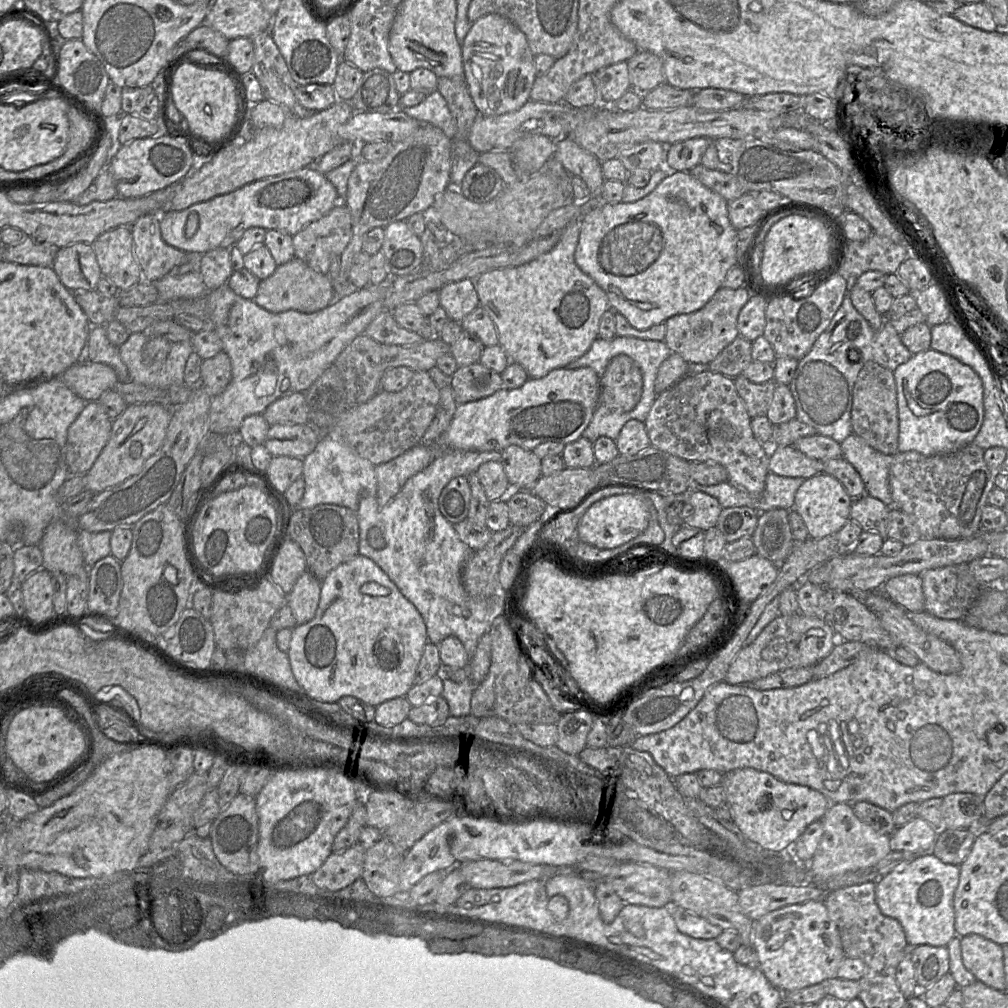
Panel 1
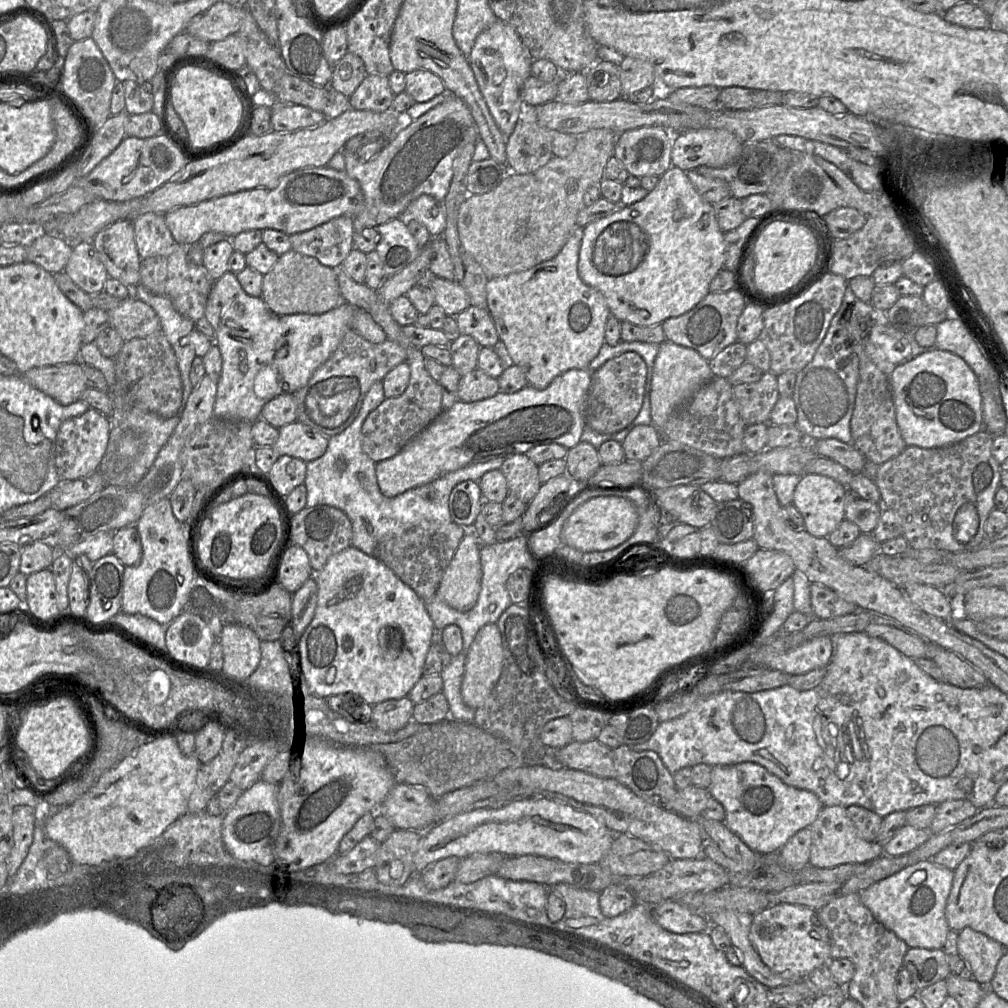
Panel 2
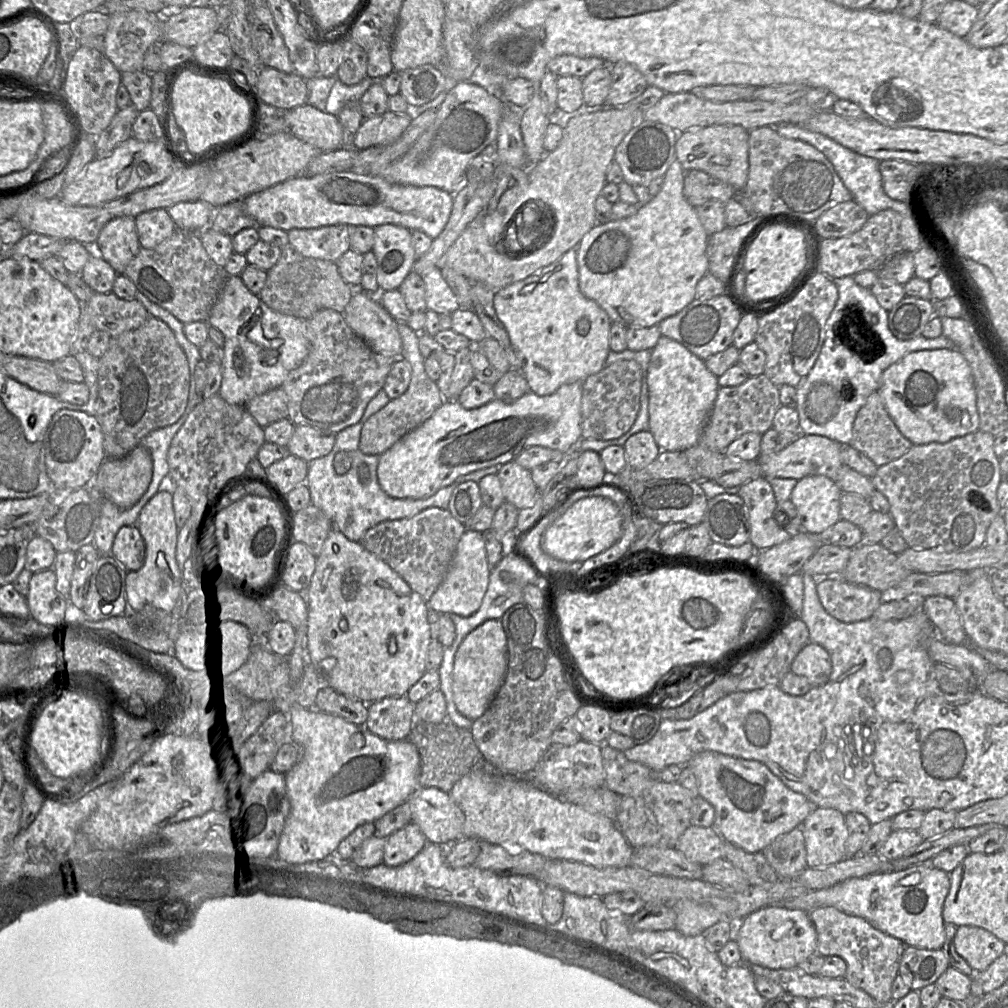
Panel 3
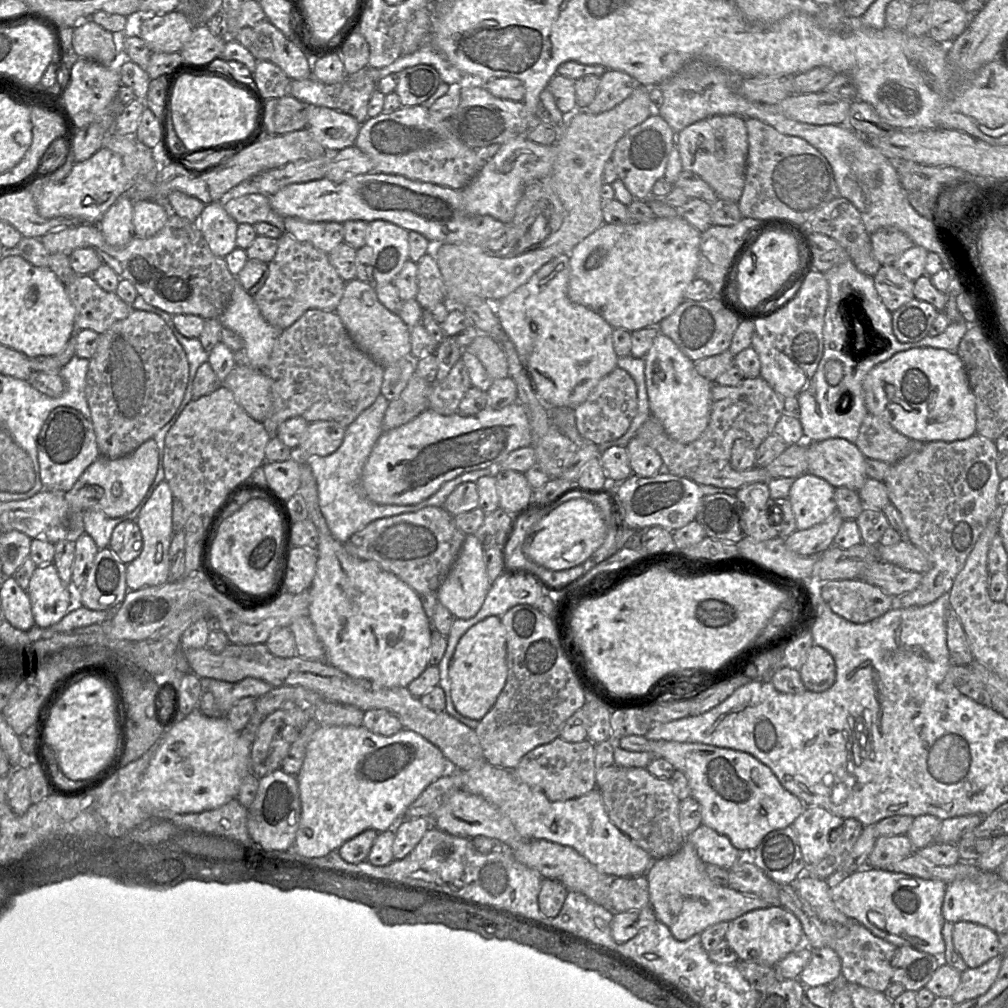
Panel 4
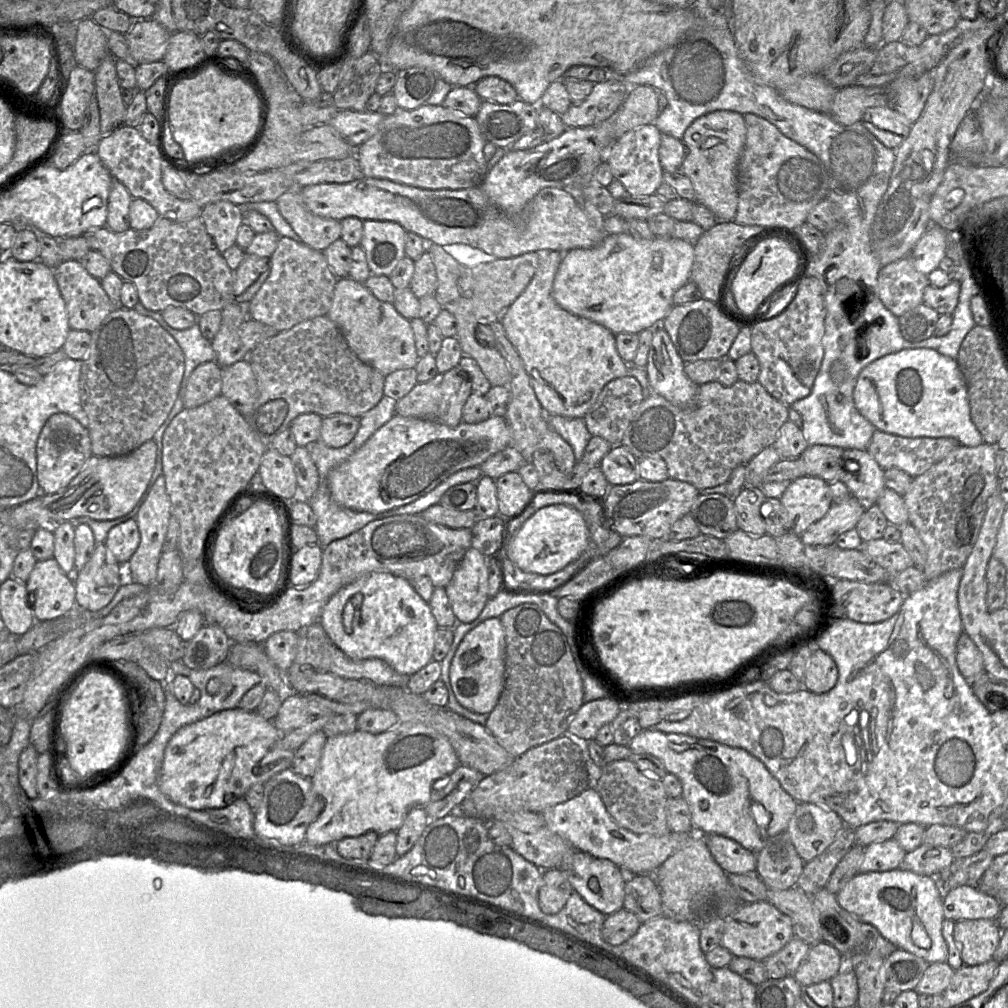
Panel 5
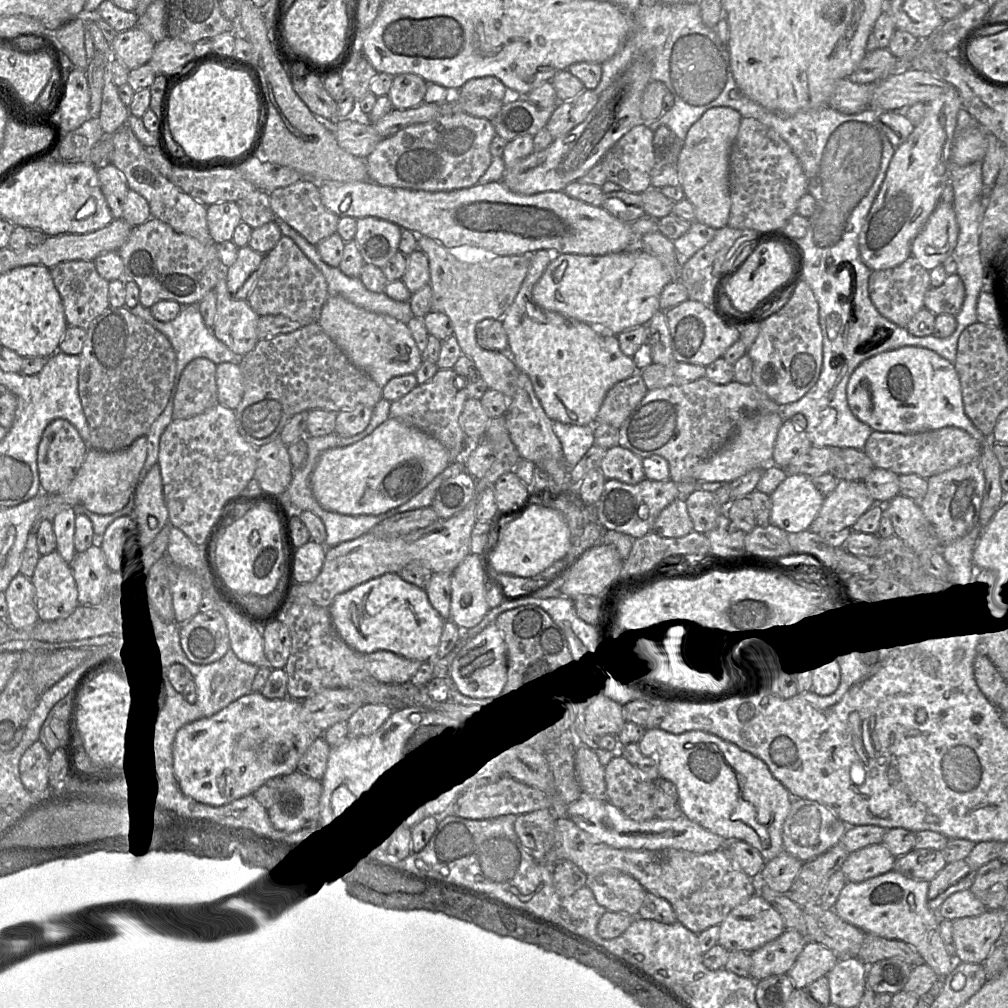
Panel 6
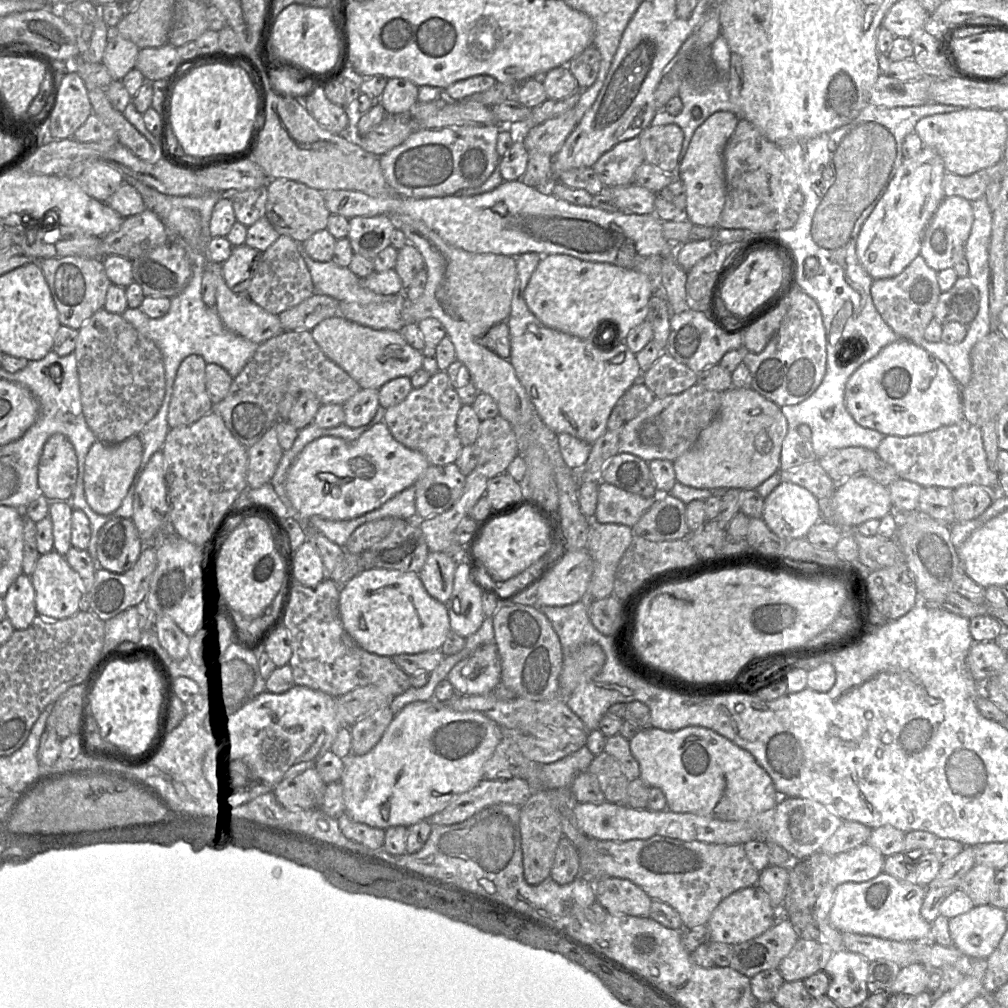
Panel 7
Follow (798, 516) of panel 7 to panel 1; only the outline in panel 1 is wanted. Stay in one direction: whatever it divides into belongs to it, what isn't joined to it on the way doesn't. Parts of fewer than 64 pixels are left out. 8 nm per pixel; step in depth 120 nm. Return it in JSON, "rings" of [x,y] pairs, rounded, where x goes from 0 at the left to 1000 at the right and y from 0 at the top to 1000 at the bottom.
{"rings":[[[813,469],[799,475],[789,490],[787,505],[795,512],[806,535],[829,530],[843,515],[846,495],[826,472]]]}

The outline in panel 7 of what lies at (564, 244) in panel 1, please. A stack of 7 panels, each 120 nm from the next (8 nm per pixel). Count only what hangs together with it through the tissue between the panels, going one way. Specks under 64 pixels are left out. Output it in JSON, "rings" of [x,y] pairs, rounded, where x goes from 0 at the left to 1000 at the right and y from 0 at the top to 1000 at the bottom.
{"rings":[[[531,250],[512,255],[513,275],[507,309],[501,318],[505,325],[505,359],[540,421],[552,431],[565,431],[587,441],[602,427],[602,417],[614,395],[629,380],[638,380],[637,369],[630,351],[620,340],[603,333],[604,329],[595,332],[592,328],[589,335],[575,336],[540,323],[525,308],[520,297],[520,288],[538,255]]]}

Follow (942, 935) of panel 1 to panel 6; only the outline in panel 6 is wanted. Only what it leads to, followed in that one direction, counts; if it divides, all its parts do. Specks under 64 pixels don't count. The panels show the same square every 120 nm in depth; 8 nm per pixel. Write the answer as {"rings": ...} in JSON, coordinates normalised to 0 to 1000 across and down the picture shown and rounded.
{"rings":[[[885,863],[854,876],[839,875],[826,900],[827,905],[838,915],[858,926],[883,933],[893,933],[907,939],[933,971],[938,970],[947,959],[934,931],[930,905],[921,900],[922,875],[898,870]]]}

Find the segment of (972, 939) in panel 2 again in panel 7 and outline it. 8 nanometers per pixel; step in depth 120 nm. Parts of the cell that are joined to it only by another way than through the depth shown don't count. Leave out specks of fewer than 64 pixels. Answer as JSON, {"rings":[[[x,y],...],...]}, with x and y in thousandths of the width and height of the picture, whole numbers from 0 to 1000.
{"rings":[[[982,897],[967,899],[961,905],[941,913],[941,924],[945,938],[955,945],[973,951],[979,951],[989,940],[998,921],[997,903]]]}

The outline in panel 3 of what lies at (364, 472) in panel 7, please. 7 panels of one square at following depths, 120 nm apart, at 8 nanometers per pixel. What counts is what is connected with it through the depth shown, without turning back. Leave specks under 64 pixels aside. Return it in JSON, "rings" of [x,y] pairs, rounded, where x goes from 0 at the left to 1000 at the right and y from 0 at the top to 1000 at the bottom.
{"rings":[[[572,378],[565,381],[557,382],[549,391],[544,393],[534,393],[526,388],[508,400],[500,400],[490,396],[485,400],[471,406],[461,406],[453,398],[440,398],[440,400],[417,423],[404,430],[385,446],[376,452],[374,461],[374,475],[379,486],[387,493],[392,495],[421,495],[429,492],[435,486],[448,480],[454,473],[465,470],[472,466],[485,464],[490,461],[500,461],[509,457],[519,446],[528,442],[542,443],[555,447],[559,450],[571,451],[574,445],[572,441],[577,436],[576,431],[576,397],[578,379]]]}

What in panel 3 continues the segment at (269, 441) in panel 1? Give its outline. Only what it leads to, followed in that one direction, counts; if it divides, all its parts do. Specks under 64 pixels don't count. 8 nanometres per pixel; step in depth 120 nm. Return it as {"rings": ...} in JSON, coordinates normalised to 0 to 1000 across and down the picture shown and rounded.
{"rings":[[[293,422],[284,445],[287,450],[307,459],[326,450],[332,436],[332,430],[309,423]]]}

